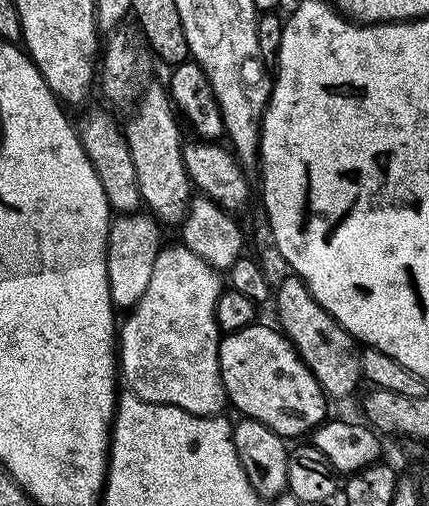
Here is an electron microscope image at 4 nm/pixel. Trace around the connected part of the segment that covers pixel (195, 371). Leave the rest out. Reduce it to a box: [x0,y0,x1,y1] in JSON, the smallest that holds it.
[116,243,227,417]

